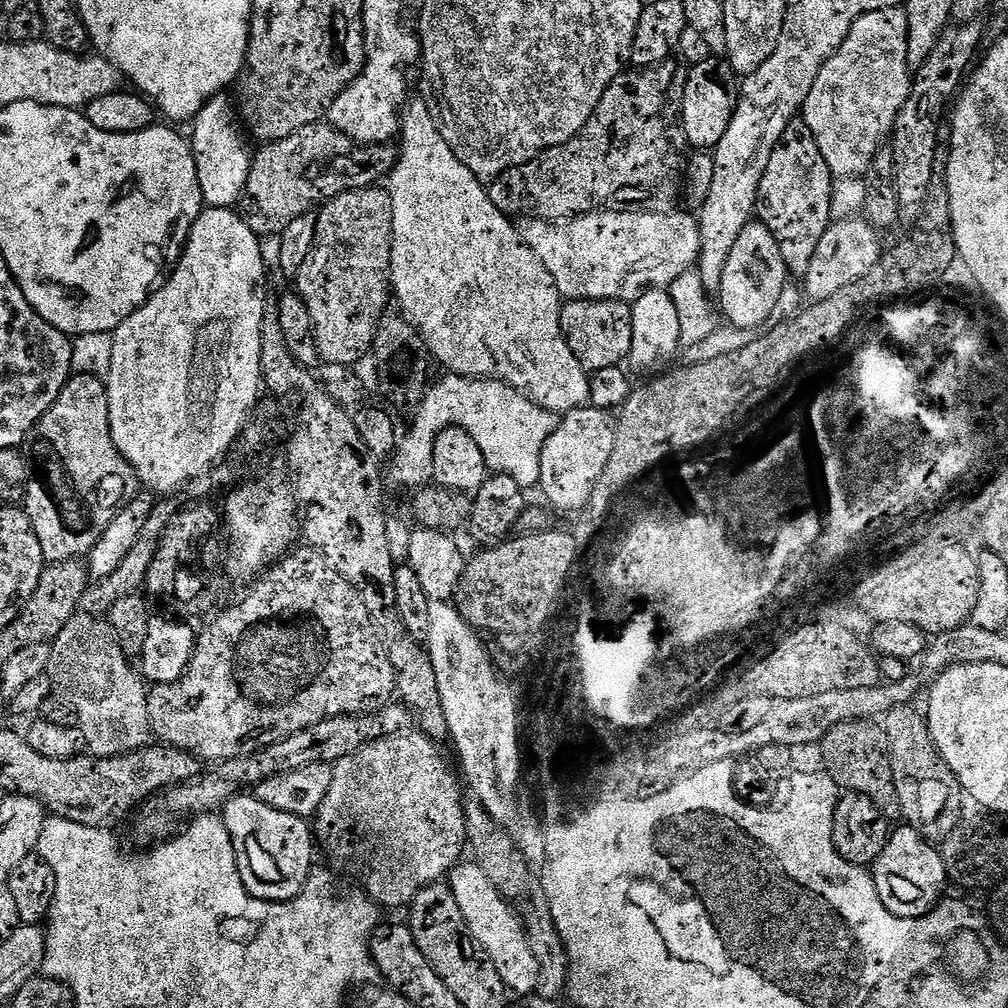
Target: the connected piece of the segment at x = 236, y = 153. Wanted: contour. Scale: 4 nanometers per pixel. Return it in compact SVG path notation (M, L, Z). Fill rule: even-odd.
M221 94L206 102L206 106L196 115L191 125L193 128L190 143L204 204L210 208L235 209L236 203L245 199L244 191L250 178L254 152L253 149L248 149L249 137L242 127L233 101L231 104L226 97L227 95Z

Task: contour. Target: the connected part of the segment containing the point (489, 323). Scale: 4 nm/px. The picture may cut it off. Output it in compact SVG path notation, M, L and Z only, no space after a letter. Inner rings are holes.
M423 98L409 99L402 113L396 165L392 168L392 175L387 177L386 190L390 194L392 213L394 214L390 288L394 293L395 303L396 300L400 303L399 311L419 330L420 337L424 339L424 346L428 349L431 359L435 363L437 360L442 367L448 368L444 370L458 376L501 380L503 384L509 384L524 396L528 396L538 406L557 414L565 414L575 408L585 407L590 400L590 376L580 365L578 358L574 358L570 346L564 341L564 332L560 329L562 297L556 289L554 278L550 278L550 270L546 270L546 266L542 266L539 258L524 245L517 225L509 219L506 213L498 210L498 206L494 206L494 202L488 197L487 187L482 181L469 168L462 166L462 162L458 162L454 150L450 150L450 146L446 146L446 138L442 138Z

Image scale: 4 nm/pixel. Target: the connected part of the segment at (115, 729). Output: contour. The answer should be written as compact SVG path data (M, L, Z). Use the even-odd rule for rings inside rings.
M77 614L70 618L70 622L66 622L66 626L62 630L62 634L58 634L56 639L50 645L52 653L50 654L50 662L47 674L52 680L52 691L59 696L65 704L69 704L74 708L74 714L78 714L78 725L85 734L85 742L87 744L87 751L94 756L118 756L126 755L128 752L137 751L144 747L153 739L154 733L152 730L152 723L150 722L150 714L148 713L148 694L150 691L149 685L146 683L143 675L135 667L131 668L130 658L122 650L122 646L116 637L114 626L109 624L107 619L99 616L88 616Z

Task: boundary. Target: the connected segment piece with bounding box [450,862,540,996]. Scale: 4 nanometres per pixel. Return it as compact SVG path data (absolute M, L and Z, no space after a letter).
M461 862L450 873L450 887L455 902L462 912L462 918L470 934L484 955L493 960L502 976L507 991L520 996L535 993L540 987L540 967L534 950L528 945L528 933L522 920L512 913L509 901L496 889L494 882L486 878L479 864Z

